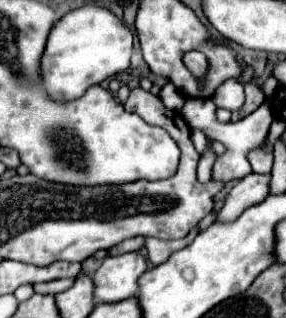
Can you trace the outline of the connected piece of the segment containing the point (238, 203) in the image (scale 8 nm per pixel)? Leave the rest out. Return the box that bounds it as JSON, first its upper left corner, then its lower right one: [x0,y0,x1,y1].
[218,172,270,222]

